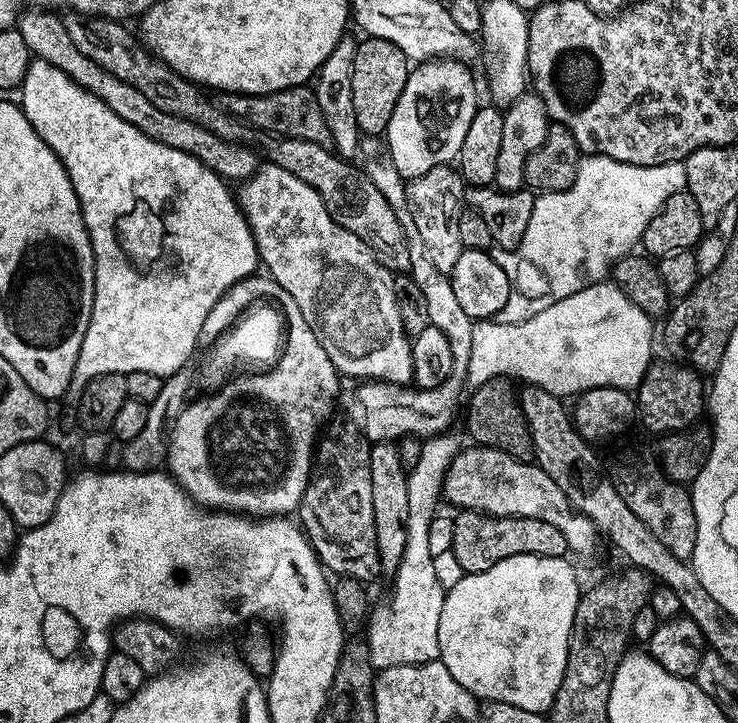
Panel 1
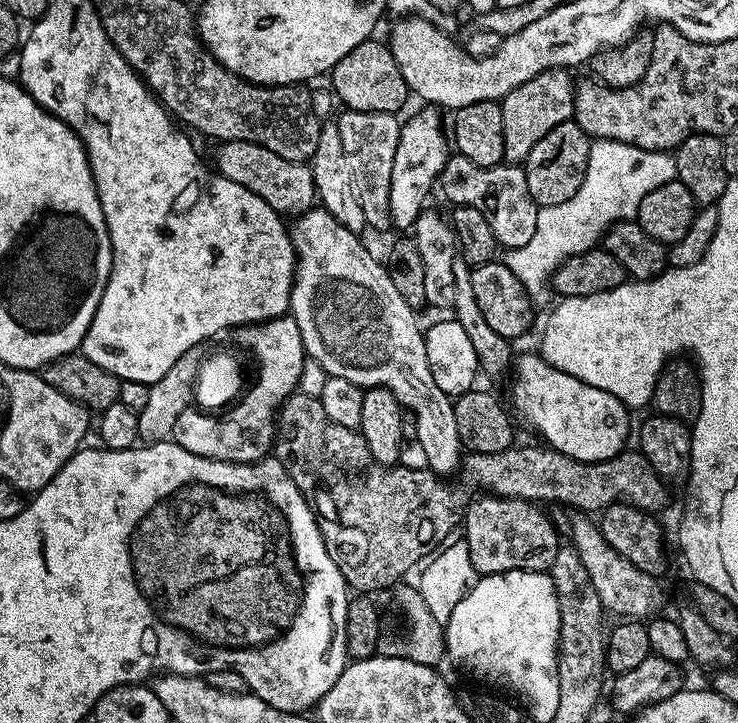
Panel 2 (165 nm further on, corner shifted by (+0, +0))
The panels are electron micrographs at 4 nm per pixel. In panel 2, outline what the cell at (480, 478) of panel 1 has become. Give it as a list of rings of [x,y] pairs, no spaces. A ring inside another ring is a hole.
[[[579,510],[572,515],[572,540],[571,547],[576,549],[578,558],[582,558],[582,566],[586,566],[586,574],[590,574],[590,582],[594,590],[598,590],[600,605],[605,613],[612,612],[616,618],[624,620],[639,620],[647,622],[663,613],[664,592],[660,589],[661,581],[652,576],[646,570],[636,568],[634,562],[630,562],[625,556],[618,554],[612,546],[606,542],[602,528],[595,524],[591,515]]]

